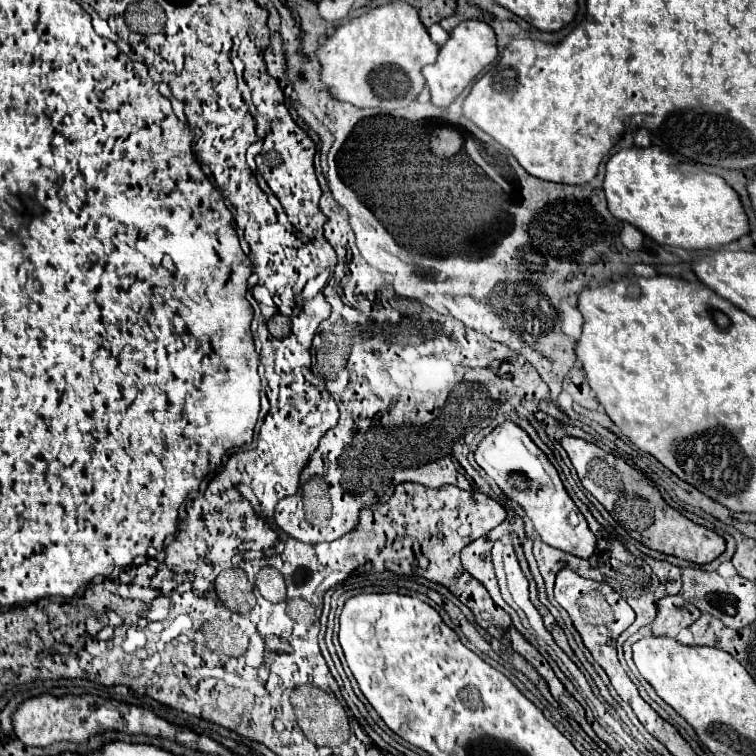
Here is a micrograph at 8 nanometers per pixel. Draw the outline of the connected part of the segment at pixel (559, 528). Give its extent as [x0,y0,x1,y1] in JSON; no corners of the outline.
[475,421,595,557]

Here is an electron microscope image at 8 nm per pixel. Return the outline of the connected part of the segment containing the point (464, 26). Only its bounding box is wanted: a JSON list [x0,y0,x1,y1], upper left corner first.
[423,21,497,107]

